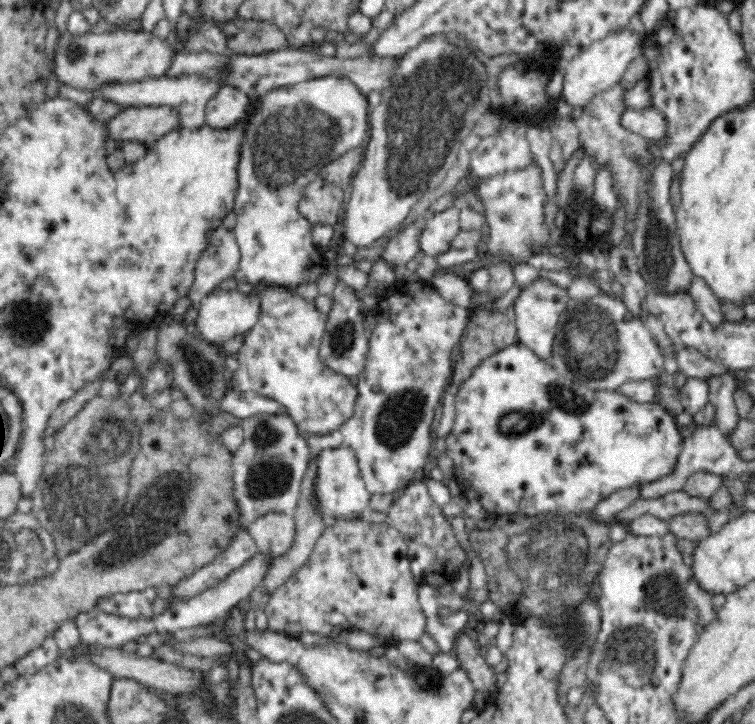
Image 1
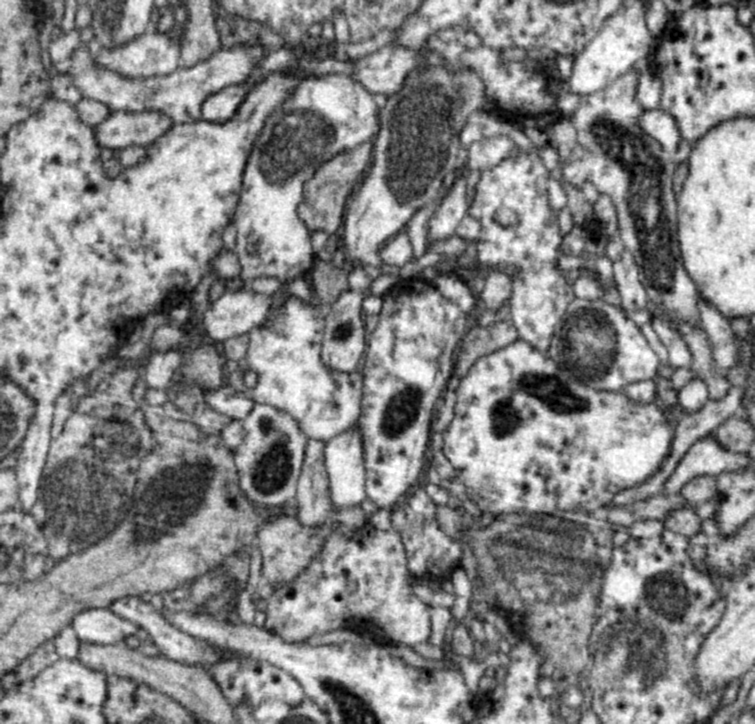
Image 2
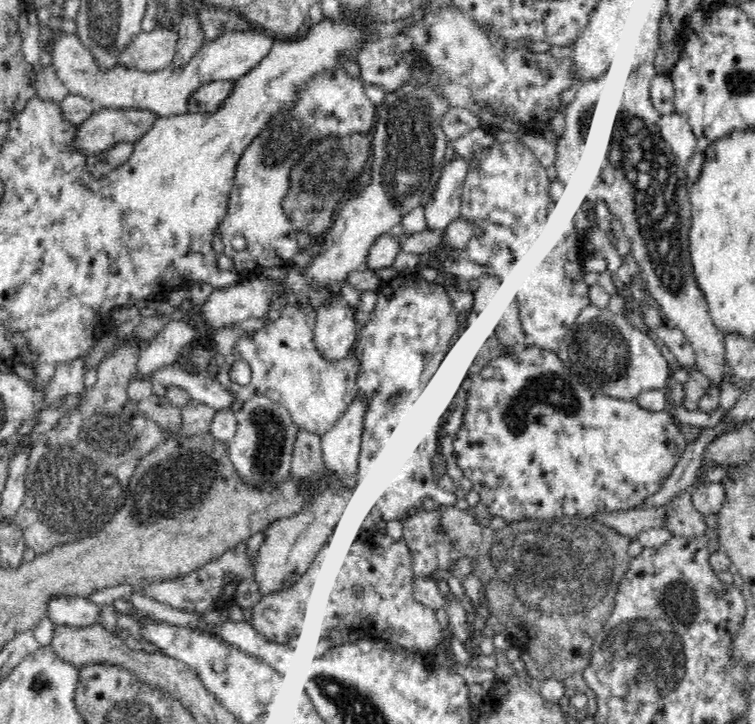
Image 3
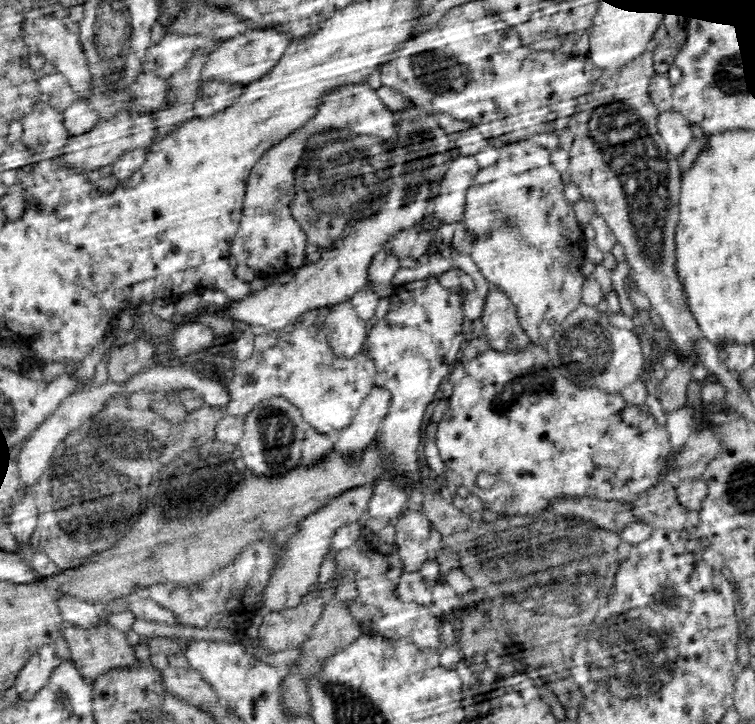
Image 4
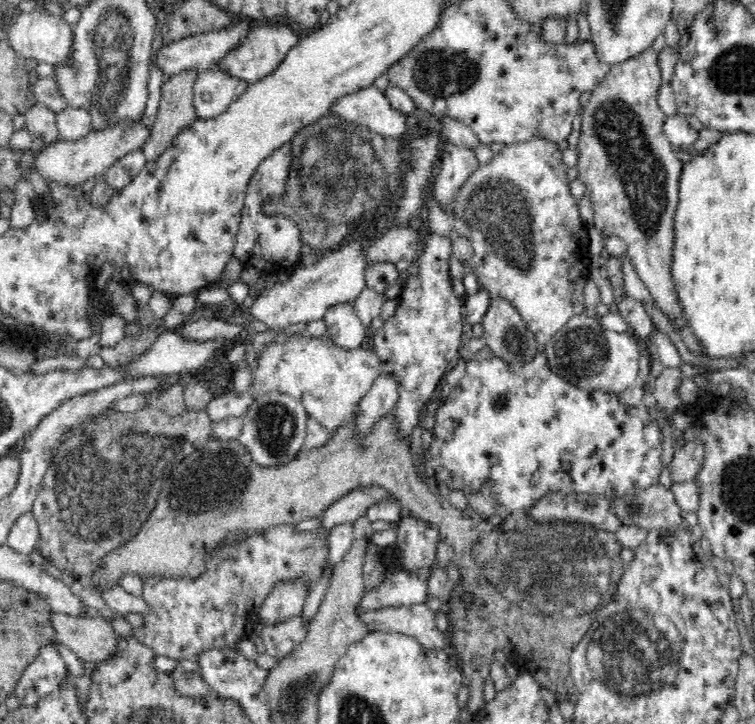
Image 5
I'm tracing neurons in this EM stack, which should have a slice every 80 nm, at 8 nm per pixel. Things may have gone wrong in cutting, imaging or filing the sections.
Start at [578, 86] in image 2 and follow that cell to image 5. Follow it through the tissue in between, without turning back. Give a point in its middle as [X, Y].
[629, 10]

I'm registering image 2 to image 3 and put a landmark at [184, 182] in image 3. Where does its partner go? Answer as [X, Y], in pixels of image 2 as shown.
[195, 188]

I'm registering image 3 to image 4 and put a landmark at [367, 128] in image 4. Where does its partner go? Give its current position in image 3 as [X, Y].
[357, 122]

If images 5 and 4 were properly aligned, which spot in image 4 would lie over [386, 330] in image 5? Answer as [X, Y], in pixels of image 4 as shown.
[386, 330]

